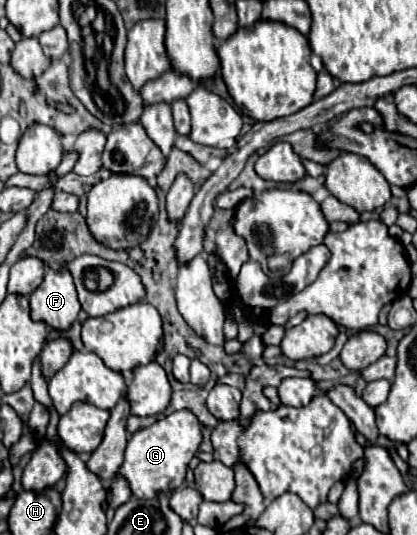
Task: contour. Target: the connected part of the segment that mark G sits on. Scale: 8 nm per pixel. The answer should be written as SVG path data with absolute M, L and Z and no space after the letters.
M188 409L174 411L172 415L158 419L154 425L140 429L132 435L126 447L126 457L120 467L120 475L128 481L132 493L140 499L150 499L160 493L172 493L184 485L190 459L198 453L202 443L202 423Z

